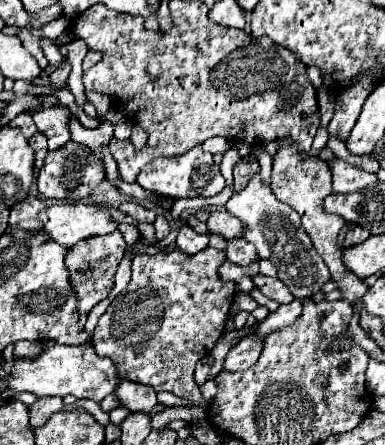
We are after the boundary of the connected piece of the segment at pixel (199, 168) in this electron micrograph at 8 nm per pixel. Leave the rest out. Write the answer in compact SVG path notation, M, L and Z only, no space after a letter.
M201 146L191 148L181 156L157 158L149 162L137 176L137 184L145 190L151 190L159 196L169 198L197 198L197 196L215 196L225 188L225 178L219 172L219 166L213 162L213 156L203 152Z

